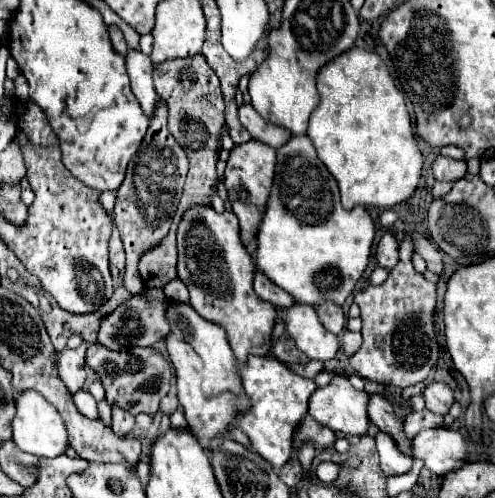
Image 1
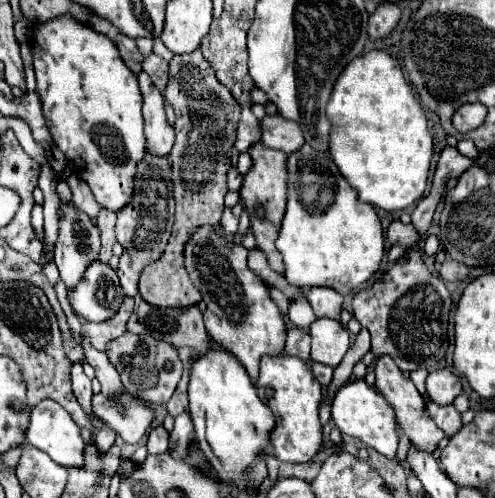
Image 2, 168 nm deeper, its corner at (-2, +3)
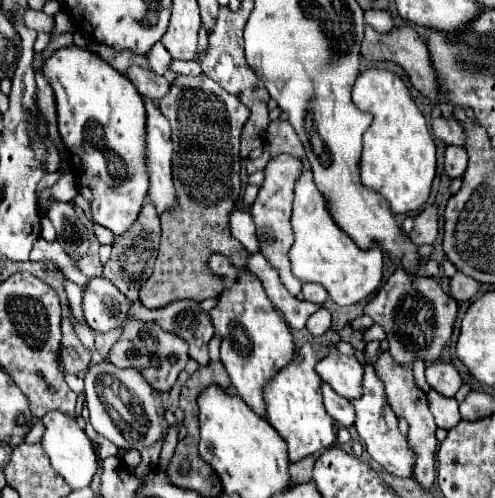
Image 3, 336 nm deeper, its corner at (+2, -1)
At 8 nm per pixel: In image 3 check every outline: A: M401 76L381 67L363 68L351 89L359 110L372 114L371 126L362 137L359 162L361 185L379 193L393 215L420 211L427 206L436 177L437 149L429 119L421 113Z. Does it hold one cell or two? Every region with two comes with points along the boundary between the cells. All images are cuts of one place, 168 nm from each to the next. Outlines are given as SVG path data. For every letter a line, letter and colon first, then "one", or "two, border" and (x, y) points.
A: one

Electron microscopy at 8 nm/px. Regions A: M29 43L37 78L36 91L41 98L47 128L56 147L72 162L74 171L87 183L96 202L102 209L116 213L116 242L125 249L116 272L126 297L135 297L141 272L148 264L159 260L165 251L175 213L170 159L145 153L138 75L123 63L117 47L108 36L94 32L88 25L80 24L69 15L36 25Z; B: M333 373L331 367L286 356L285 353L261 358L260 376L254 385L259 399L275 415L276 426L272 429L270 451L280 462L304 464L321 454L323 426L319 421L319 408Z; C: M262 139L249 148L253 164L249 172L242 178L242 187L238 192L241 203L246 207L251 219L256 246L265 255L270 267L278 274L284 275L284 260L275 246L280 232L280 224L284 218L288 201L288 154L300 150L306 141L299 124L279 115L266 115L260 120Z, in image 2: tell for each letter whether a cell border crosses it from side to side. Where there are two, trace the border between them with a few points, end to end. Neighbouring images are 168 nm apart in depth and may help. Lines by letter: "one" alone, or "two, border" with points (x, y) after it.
A: two, border (146, 153), (137, 164), (131, 199), (116, 213)
B: two, border (308, 361), (307, 363), (312, 375), (324, 389)
C: two, border (260, 142), (268, 147), (282, 150), (287, 154)

